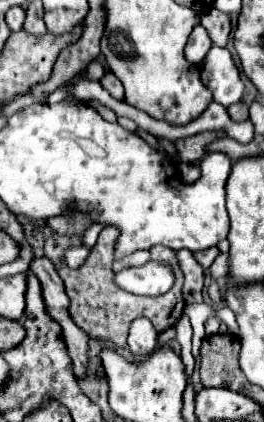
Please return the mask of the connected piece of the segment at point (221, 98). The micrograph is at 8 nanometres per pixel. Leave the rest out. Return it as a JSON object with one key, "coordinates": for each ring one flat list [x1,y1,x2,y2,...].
{"coordinates":[[218,46,210,48,210,52,200,64,200,78,204,86,212,92,214,102,222,106,240,102,244,94,240,72,226,48,218,48]]}

